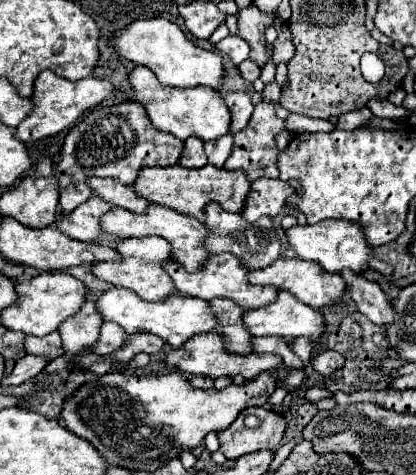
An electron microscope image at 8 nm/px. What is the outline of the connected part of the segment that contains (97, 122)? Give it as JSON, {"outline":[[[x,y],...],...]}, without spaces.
{"outline":[[[124,102],[118,106],[106,106],[92,110],[82,122],[78,122],[66,136],[62,158],[54,166],[54,174],[60,188],[60,208],[62,214],[70,214],[74,208],[84,204],[94,196],[86,182],[90,176],[116,178],[122,184],[132,186],[138,172],[148,166],[174,166],[180,160],[184,142],[176,136],[162,132],[152,126],[144,106],[136,102]]]}

